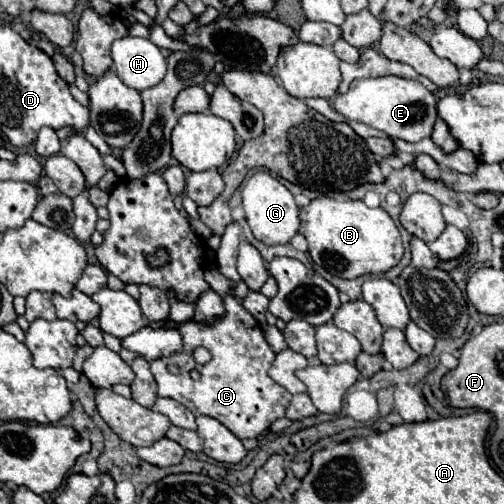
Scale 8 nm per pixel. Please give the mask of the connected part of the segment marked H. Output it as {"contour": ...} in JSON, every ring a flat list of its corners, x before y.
{"contour":[[120,38,112,44,116,76,134,90,156,86,166,74,166,56,148,38]]}

